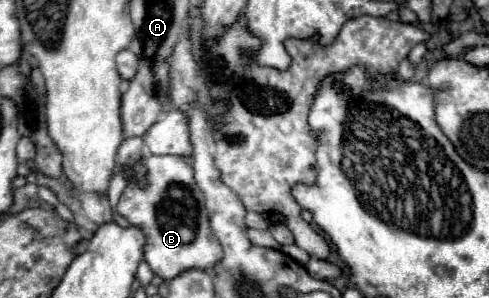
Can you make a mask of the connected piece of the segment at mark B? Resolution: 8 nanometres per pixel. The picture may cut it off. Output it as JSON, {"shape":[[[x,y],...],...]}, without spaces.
{"shape":[[[148,155],[142,159],[142,165],[146,167],[144,181],[130,179],[118,201],[116,213],[128,219],[130,225],[142,229],[146,237],[146,263],[166,281],[190,267],[210,269],[222,259],[222,247],[210,231],[204,193],[194,181],[192,165],[178,155]]]}

